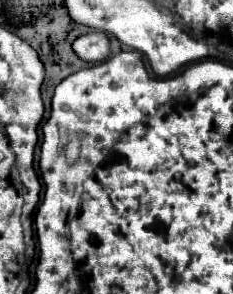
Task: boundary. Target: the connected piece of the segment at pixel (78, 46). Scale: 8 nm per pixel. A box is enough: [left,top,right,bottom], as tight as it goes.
[73,31,109,63]

